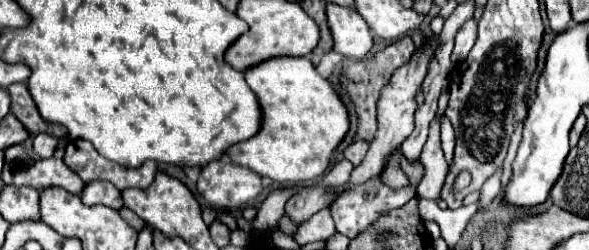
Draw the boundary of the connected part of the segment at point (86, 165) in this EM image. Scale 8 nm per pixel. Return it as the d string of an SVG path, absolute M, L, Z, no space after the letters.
M71 140L65 148L65 164L81 176L81 180L95 182L105 180L115 184L119 190L127 188L147 188L157 174L155 162L145 162L141 168L123 168L119 164L113 164L111 160L105 160L99 156L91 142L85 140Z

